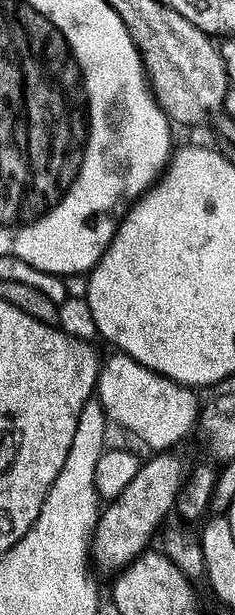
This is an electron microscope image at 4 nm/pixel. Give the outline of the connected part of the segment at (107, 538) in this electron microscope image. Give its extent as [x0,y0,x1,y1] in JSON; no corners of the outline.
[92,453,184,573]

